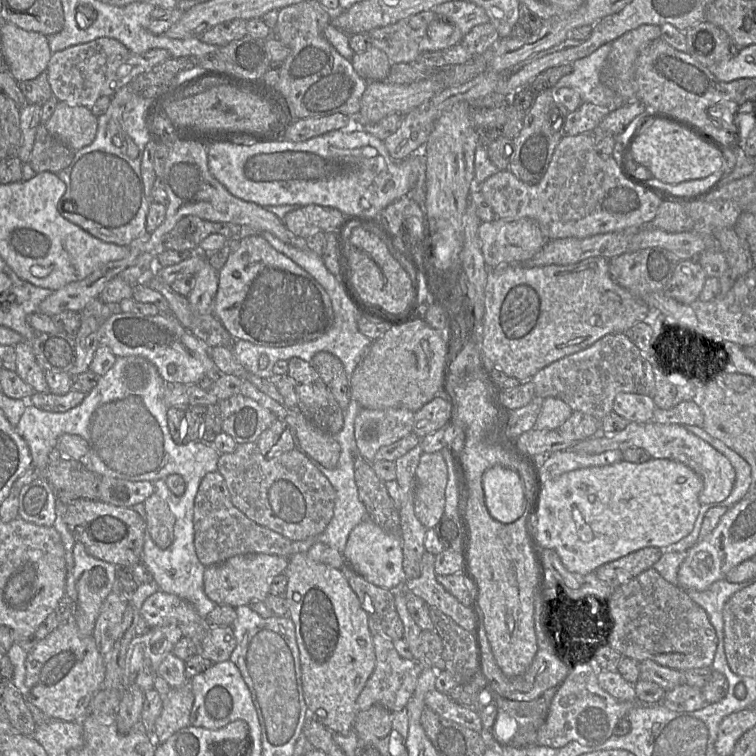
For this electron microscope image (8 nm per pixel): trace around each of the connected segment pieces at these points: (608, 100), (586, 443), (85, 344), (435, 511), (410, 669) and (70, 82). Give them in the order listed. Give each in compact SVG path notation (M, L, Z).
M611 43L604 44L587 57L573 62L572 72L563 76L553 89L571 88L578 92L582 102L607 108L613 111L627 102L612 88L600 80L600 71L611 51Z
M628 422L626 427L615 434L605 434L601 438L588 438L576 442L570 449L577 453L600 454L609 450L642 448L652 458L668 459L683 463L700 476L703 489L699 495L701 504L724 501L731 493L735 482L735 470L730 461L707 442L689 432L683 425Z
M97 298L80 312L81 325L74 336L76 361L70 371L72 377L89 371L95 352L100 346L99 330L110 316L121 313L119 307L117 303L103 303Z
M441 452L422 453L415 474L414 513L427 529L433 529L444 515L448 469Z
M376 633L372 635L372 639L376 656L375 668L357 699L357 712L374 705L380 705L391 712L402 710L415 691L423 667L415 660L402 658L393 646L393 640L384 634Z
M102 37L52 53L46 72L52 94L57 100L91 109L100 97L112 97L138 75L171 57L169 51L162 48L136 54L115 39Z

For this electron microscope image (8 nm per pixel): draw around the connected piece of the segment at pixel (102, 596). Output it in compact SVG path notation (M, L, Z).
M81 542L75 543L73 557L78 592L74 621L83 635L90 636L117 578L116 568L111 563L89 555Z

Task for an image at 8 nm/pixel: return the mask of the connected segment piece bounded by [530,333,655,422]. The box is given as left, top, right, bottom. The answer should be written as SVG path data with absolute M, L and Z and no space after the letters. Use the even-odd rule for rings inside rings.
M613 333L602 337L590 347L563 357L544 367L530 381L534 385L535 396L558 398L568 404L573 411L589 414L599 422L612 412L613 402L618 393L651 396L655 388L655 379L649 361L625 333Z

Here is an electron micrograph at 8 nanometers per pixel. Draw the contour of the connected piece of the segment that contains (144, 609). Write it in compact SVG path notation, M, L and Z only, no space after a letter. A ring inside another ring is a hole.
M158 590L144 601L139 613L152 628L177 625L183 637L190 638L197 645L199 654L200 644L210 627L191 603Z

